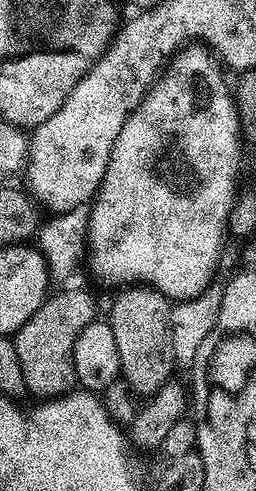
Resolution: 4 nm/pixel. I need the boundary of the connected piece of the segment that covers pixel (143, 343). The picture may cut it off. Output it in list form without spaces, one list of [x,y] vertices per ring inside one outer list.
[[[147,287],[125,288],[112,301],[112,314],[106,317],[108,326],[114,331],[118,346],[120,377],[133,394],[151,398],[166,382],[173,380],[172,369],[177,368],[173,340],[171,339],[171,313],[173,302],[156,289]]]

